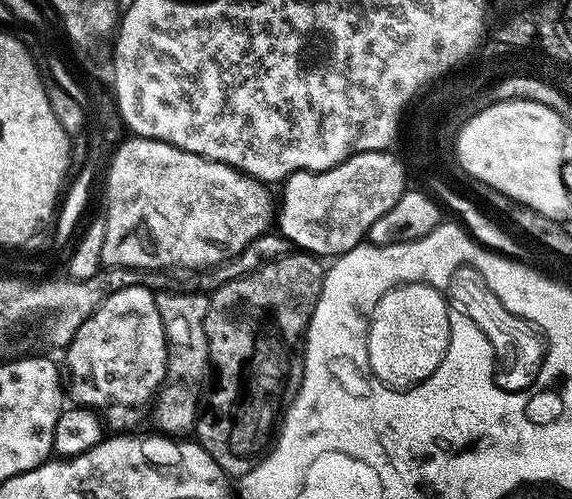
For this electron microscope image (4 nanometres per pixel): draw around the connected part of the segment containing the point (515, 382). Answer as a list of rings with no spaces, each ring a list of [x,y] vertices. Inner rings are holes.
[[[461,267],[461,271],[453,274],[453,280],[445,291],[450,304],[462,316],[467,317],[489,339],[495,352],[495,381],[508,393],[530,390],[533,382],[541,375],[543,362],[547,360],[549,339],[540,329],[536,329],[529,319],[509,311],[489,287],[485,287],[485,279],[472,271],[470,267]],[[456,305],[456,306],[455,306]]]

